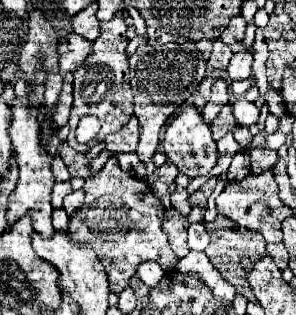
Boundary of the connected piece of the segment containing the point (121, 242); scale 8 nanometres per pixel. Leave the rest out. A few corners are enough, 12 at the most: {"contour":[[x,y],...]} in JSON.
{"contour":[[116,157],[70,217],[120,295],[142,261],[172,271],[164,207]]}

